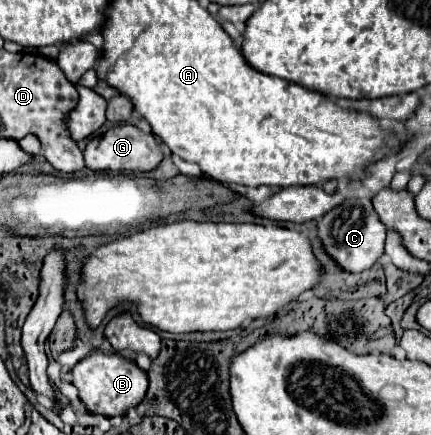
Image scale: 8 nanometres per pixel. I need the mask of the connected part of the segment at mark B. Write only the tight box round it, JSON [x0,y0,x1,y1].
[72,351,148,417]

